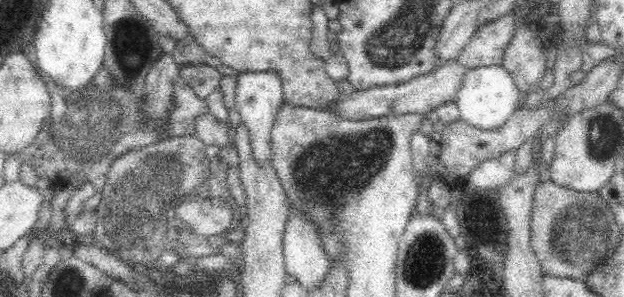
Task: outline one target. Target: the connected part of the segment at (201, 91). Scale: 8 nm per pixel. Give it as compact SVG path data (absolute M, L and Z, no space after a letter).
M207 64L185 66L179 71L179 77L185 80L194 95L203 102L218 89L222 76L218 70Z

